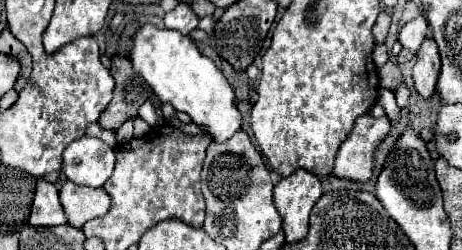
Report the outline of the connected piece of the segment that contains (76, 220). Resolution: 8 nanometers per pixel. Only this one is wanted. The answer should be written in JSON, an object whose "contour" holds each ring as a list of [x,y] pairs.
{"contour":[[[64,182],[60,188],[60,202],[68,216],[68,222],[76,228],[82,228],[82,224],[92,218],[104,216],[112,204],[104,188],[90,188],[74,182]]]}

